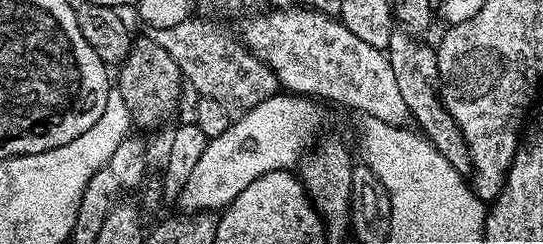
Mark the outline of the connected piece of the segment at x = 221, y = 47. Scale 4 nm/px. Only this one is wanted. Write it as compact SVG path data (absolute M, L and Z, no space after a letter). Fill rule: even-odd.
M190 17L187 21L179 21L179 25L170 27L151 27L147 31L148 38L155 41L155 45L167 49L168 55L175 60L175 65L179 65L182 80L189 83L197 90L200 97L211 97L211 101L219 101L223 109L227 109L230 117L236 117L255 109L259 101L267 101L267 97L278 94L279 84L277 75L259 57L255 57L244 43L233 39L221 27L216 27L213 23L208 23L205 19Z

